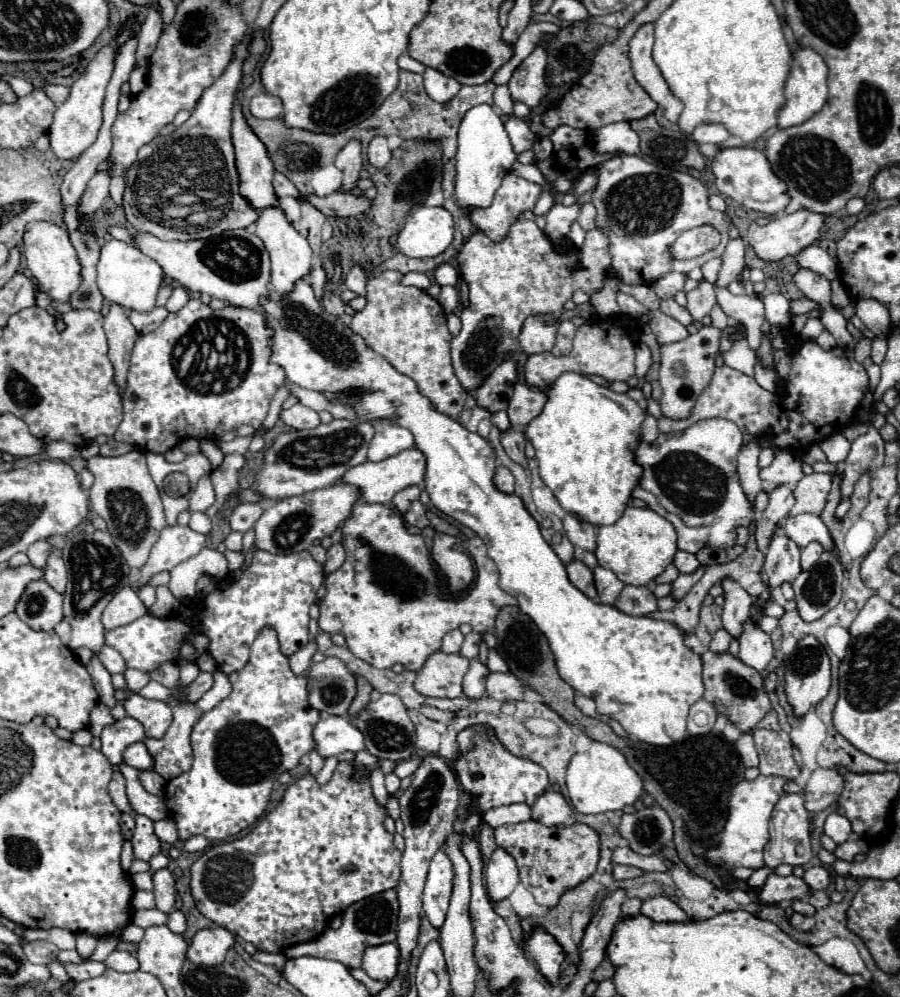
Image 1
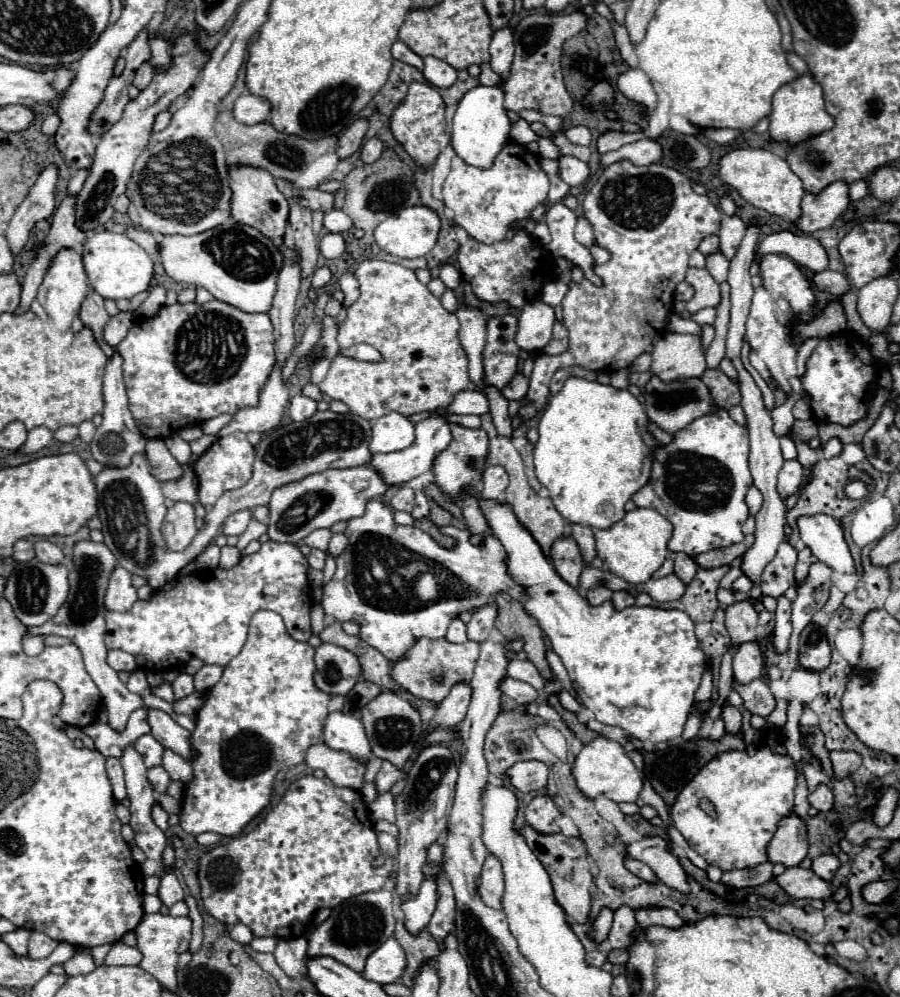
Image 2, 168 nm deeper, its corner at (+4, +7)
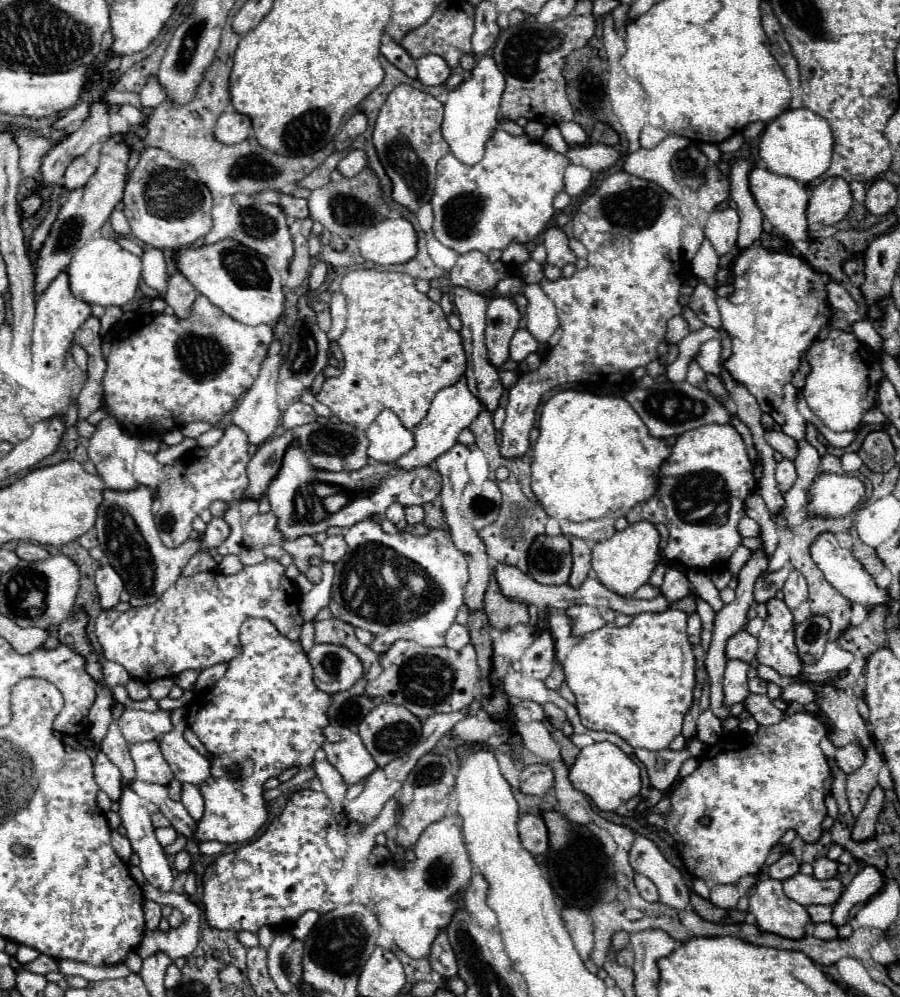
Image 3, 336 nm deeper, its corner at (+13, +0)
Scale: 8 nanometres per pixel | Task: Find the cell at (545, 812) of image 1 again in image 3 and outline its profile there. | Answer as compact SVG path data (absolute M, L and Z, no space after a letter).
M523 814L519 818L519 836L523 846L533 854L541 856L549 850L549 832L545 820L537 814Z

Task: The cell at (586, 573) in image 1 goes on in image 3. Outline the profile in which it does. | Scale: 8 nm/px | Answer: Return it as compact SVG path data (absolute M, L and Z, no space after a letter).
M537 536L529 548L529 574L539 584L561 586L571 574L571 544L567 536Z

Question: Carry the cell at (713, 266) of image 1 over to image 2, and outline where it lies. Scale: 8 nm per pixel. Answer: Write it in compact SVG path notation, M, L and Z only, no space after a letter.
M708 235L708 237L704 237L702 239L702 243L698 245L698 251L700 253L704 253L704 255L710 255L710 253L714 253L714 251L718 251L718 237L716 235Z

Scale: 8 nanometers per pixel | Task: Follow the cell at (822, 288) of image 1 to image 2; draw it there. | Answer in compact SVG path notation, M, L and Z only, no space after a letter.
M830 269L816 273L816 275L814 275L814 285L816 285L820 291L826 291L826 293L830 293L830 295L834 295L834 297L842 297L844 293L850 291L850 281L848 281L842 273L830 271Z

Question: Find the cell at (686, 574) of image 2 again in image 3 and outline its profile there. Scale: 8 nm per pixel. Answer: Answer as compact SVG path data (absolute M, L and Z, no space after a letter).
M667 568L667 574L665 574L665 582L661 586L661 592L671 602L685 598L691 592L691 584L689 584L685 572L681 572L677 568Z

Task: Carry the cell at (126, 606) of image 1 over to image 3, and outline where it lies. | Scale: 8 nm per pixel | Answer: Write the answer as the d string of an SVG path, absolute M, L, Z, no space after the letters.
M103 566L97 570L95 586L99 592L101 608L115 608L119 604L119 594L123 592L123 580L111 566Z

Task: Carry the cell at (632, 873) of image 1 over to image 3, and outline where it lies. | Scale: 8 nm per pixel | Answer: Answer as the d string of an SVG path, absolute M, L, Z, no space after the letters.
M635 874L633 876L633 882L635 882L635 888L639 890L639 894L647 900L647 902L655 902L655 896L657 896L657 888L655 884L647 878L647 876L641 876L641 874Z

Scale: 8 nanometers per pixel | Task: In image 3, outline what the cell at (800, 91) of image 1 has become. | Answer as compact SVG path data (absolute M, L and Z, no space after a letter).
M789 108L771 120L759 142L759 156L773 174L795 178L801 184L809 184L821 176L831 164L833 134L829 122L807 108Z

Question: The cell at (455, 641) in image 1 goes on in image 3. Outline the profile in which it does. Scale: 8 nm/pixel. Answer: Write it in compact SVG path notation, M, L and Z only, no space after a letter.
M453 624L445 634L445 646L453 650L461 650L469 644L469 630L461 624Z

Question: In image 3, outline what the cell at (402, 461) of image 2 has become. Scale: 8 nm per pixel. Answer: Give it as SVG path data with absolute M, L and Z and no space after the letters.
M461 378L455 386L449 386L449 388L443 388L437 392L435 400L431 402L431 408L427 412L427 416L421 420L421 424L413 430L413 436L415 436L415 446L405 454L401 456L401 460L397 460L397 468L421 468L421 466L429 466L433 460L437 460L437 456L445 454L449 448L453 448L453 444L457 444L457 436L463 428L467 428L475 418L477 414L483 410L481 402L469 392L467 384L465 384L465 378Z

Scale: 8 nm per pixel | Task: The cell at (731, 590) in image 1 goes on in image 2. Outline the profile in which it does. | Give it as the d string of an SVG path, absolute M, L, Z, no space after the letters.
M750 601L734 603L726 609L726 627L734 645L756 641L758 639L756 625L758 625L758 613L750 605Z

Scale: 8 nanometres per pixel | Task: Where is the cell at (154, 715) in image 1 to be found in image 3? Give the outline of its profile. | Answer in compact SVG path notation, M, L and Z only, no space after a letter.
M184 708L171 712L173 729L161 736L157 742L161 744L161 754L165 756L167 764L173 768L175 780L199 784L209 778L209 760L201 756L195 748L185 742L184 731L187 728Z

